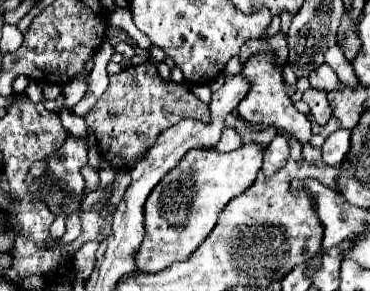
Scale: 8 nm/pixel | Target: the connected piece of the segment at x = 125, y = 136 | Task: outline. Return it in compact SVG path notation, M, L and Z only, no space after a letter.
M143 62L109 78L109 88L91 114L85 116L85 122L97 132L101 158L113 166L127 166L133 158L141 156L151 144L155 144L159 132L171 128L181 118L209 122L209 108L189 88L171 80L165 82L153 64Z

